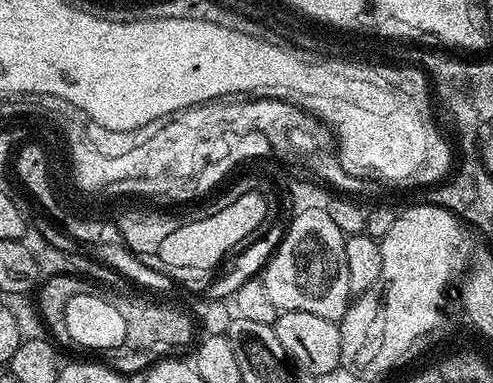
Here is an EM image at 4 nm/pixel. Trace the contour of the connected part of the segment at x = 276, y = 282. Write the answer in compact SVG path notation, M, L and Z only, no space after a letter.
M304 209L301 215L293 214L284 239L262 270L270 301L274 301L277 312L301 311L337 321L343 319L350 306L345 238L325 211Z

